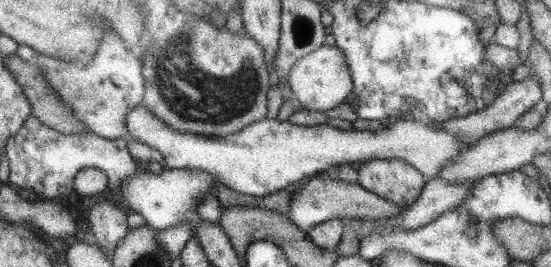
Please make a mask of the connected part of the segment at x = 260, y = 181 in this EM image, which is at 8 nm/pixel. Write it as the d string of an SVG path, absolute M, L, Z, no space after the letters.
M140 103L126 113L124 117L124 128L127 132L127 138L133 138L138 142L155 149L160 155L168 161L171 169L201 170L210 178L213 178L218 184L226 186L236 193L252 195L252 197L262 197L274 193L292 183L296 183L303 178L310 178L315 175L321 175L332 166L341 164L357 166L358 164L375 159L396 158L416 169L424 182L437 178L437 172L451 163L451 159L456 154L463 153L472 145L464 146L452 135L440 132L438 129L432 129L431 124L414 120L412 122L404 121L400 116L393 118L388 128L380 131L341 131L325 125L316 126L292 126L287 121L280 122L276 119L263 118L259 121L249 123L240 132L228 135L222 138L205 138L192 133L179 133L167 127L164 122L157 119Z

